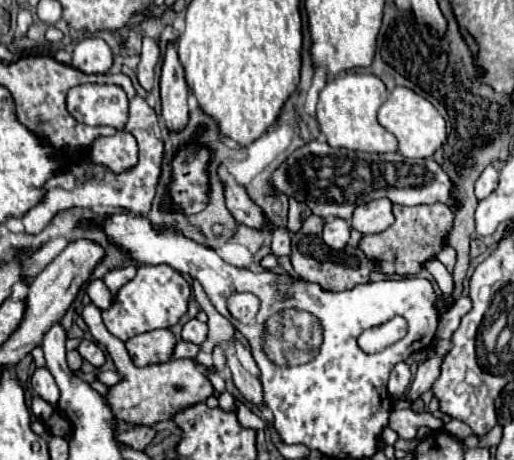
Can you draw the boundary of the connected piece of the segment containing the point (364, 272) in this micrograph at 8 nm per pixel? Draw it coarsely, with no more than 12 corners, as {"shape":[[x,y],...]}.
{"shape":[[319,216],[291,240],[291,264],[325,290],[369,282],[379,260],[323,244]]}

